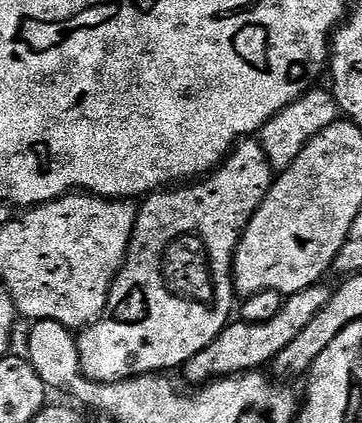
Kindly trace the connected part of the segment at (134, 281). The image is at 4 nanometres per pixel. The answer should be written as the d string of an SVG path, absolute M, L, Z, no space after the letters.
M244 140L232 149L231 153L227 155L226 158L223 159L222 162L219 163L218 166L215 167L214 170L211 171L210 174L200 177L198 180L192 181L190 184L179 184L174 188L164 188L158 192L152 192L146 197L142 199L138 203L137 213L135 215L135 227L131 232L131 243L127 248L127 258L123 261L123 266L119 270L119 275L113 280L113 284L111 285L111 291L109 292L109 296L107 297L107 308L103 311L103 317L96 320L96 322L91 323L89 326L83 327L82 330L78 331L77 334L77 347L78 347L78 358L80 364L80 370L83 373L83 377L89 379L91 382L124 382L125 380L129 380L130 378L139 378L142 374L157 374L162 375L164 372L171 372L167 370L175 370L178 371L180 368L187 365L189 360L193 360L193 356L197 356L197 352L201 352L205 348L209 348L209 344L213 344L213 340L217 340L217 336L228 326L228 324L232 321L233 315L231 315L231 309L233 311L237 306L237 295L235 292L235 283L231 281L231 264L235 256L235 249L237 248L237 244L241 240L241 236L243 235L243 230L249 224L249 220L254 214L257 212L257 208L263 201L265 200L265 196L271 191L271 183L273 181L273 171L271 169L271 165L267 162L267 157L265 156L265 152L262 148L260 148L258 141L255 140Z

